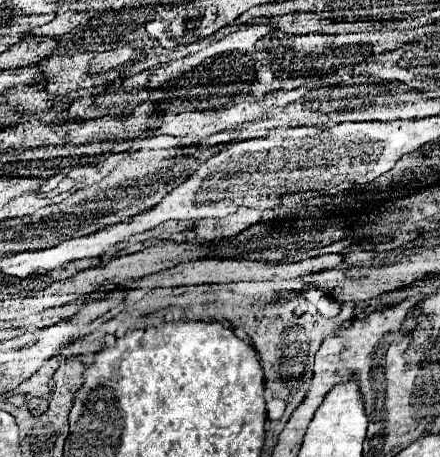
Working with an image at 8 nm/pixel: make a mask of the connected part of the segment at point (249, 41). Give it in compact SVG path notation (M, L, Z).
M270 24L249 25L210 44L199 53L190 55L190 70L202 64L207 58L221 56L228 51L251 52L257 40L272 30Z

